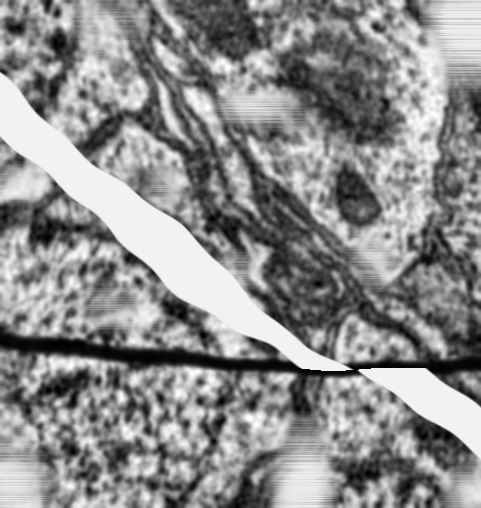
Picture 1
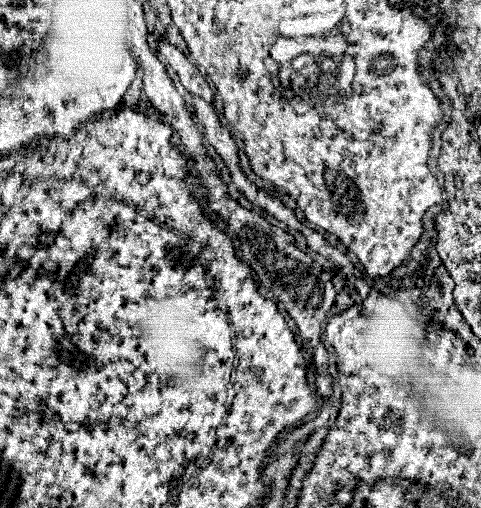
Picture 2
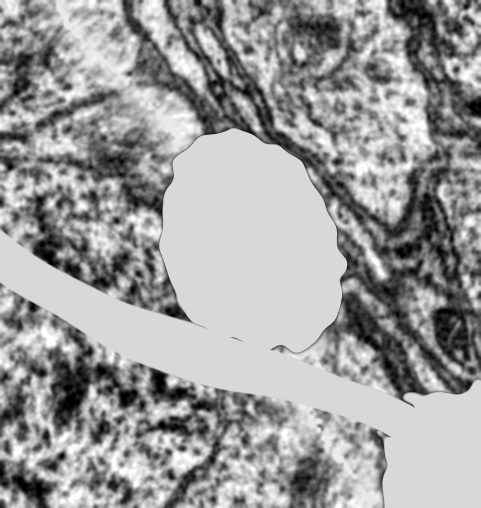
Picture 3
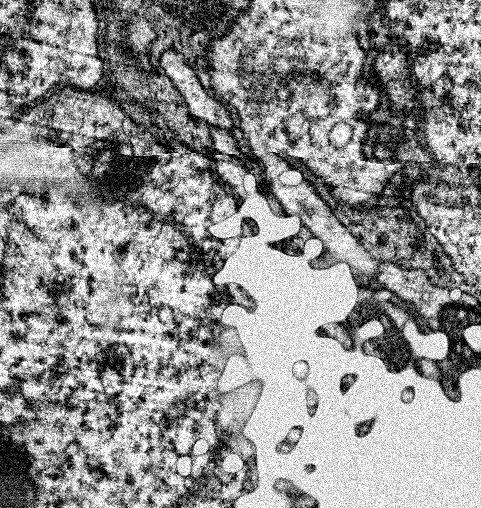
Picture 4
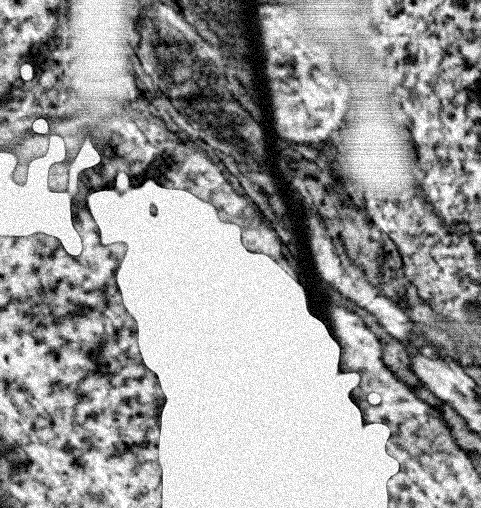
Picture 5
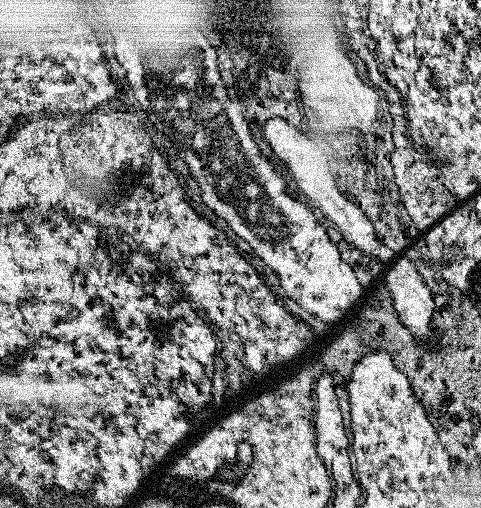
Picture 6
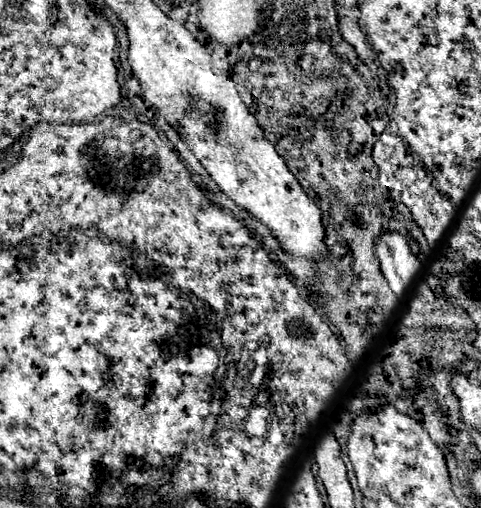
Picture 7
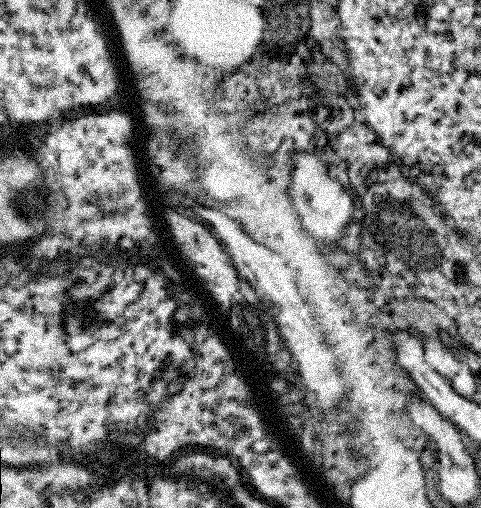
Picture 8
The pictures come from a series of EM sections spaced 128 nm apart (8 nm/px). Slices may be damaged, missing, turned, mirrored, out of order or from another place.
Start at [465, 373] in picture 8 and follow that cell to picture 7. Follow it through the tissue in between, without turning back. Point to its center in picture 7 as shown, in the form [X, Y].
[480, 411]

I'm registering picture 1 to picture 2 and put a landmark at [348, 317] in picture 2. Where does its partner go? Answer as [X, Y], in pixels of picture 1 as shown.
[355, 315]

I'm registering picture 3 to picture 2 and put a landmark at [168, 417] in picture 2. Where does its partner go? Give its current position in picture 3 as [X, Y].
[162, 436]

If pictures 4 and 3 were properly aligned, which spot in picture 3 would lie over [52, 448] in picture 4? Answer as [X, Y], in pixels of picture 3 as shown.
[20, 491]

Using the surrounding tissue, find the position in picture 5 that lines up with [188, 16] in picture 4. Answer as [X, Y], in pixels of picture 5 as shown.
[217, 14]

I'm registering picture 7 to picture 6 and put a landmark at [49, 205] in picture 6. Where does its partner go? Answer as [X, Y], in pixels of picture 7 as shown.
[55, 210]

